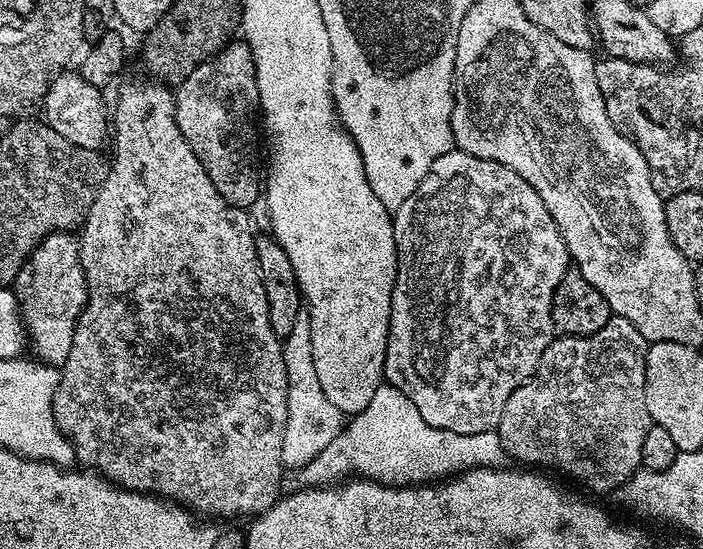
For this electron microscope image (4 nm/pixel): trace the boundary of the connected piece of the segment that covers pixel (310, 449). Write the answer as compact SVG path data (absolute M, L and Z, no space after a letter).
M300 311L298 322L294 322L294 330L289 336L283 337L282 343L286 362L286 378L288 379L288 397L286 398L288 417L282 438L282 462L285 469L295 470L306 466L306 462L310 462L318 454L322 454L322 450L326 450L326 446L330 446L330 442L334 442L334 438L338 438L338 434L344 429L346 417L343 412L338 410L338 406L334 406L334 402L328 400L326 394L322 394L322 382L318 382L318 373L314 371L314 354L310 342L310 318L307 311Z

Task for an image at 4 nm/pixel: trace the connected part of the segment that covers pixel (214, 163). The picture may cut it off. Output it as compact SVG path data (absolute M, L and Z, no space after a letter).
M229 42L206 62L202 62L186 78L174 92L176 98L176 121L178 130L182 130L182 138L198 154L198 162L210 174L210 182L236 208L251 209L255 200L262 196L262 128L258 123L260 111L260 95L258 94L258 78L254 66L254 54L250 46L243 42Z

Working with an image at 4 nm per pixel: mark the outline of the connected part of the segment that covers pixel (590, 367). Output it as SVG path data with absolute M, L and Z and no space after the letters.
M613 315L607 326L592 336L557 335L546 346L546 350L536 367L535 376L522 386L518 386L518 390L514 390L514 394L510 394L510 398L506 398L504 413L498 425L500 445L503 446L505 453L511 459L512 456L516 459L513 461L524 466L539 466L541 469L557 468L558 471L565 472L566 475L573 476L576 480L587 480L596 490L608 492L613 489L615 491L627 485L636 473L641 471L642 442L646 438L646 430L653 425L650 414L646 410L646 398L644 397L644 383L646 382L646 358L644 355L647 352L648 344L642 338L642 334L638 334L636 327L626 318L618 315Z

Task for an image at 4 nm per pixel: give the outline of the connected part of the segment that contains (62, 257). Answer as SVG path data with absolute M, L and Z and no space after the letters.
M52 232L49 236L45 236L44 241L32 251L22 270L18 270L14 291L16 300L20 304L20 318L24 322L30 352L32 348L31 355L46 364L63 366L66 358L70 358L70 346L74 346L74 330L78 326L78 318L88 300L88 287L82 270L79 239L72 232Z

